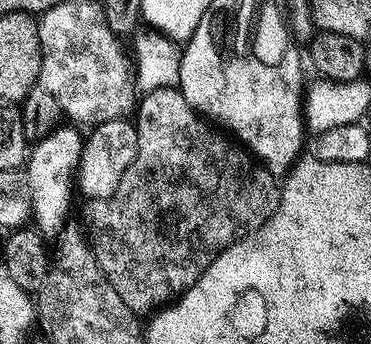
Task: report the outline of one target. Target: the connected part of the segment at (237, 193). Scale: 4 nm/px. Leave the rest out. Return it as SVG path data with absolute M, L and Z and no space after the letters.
M180 88L149 89L146 94L146 97L142 101L140 98L135 105L135 114L137 113L137 117L135 116L137 154L131 163L131 167L127 167L123 179L119 179L119 187L115 191L115 195L111 195L108 199L89 201L87 205L89 207L87 236L89 244L95 251L95 259L103 271L103 275L107 275L111 287L115 287L115 291L119 291L119 299L123 299L123 303L127 303L129 310L138 315L148 314L150 311L164 306L170 299L176 299L182 293L187 292L205 274L207 267L211 267L213 260L224 249L231 247L249 233L255 232L259 227L263 227L263 223L267 223L275 215L281 202L281 185L278 178L270 173L264 165L254 160L240 144L234 143L224 132L218 131L208 120L203 119L201 114L196 113L187 103L187 99L183 99Z

